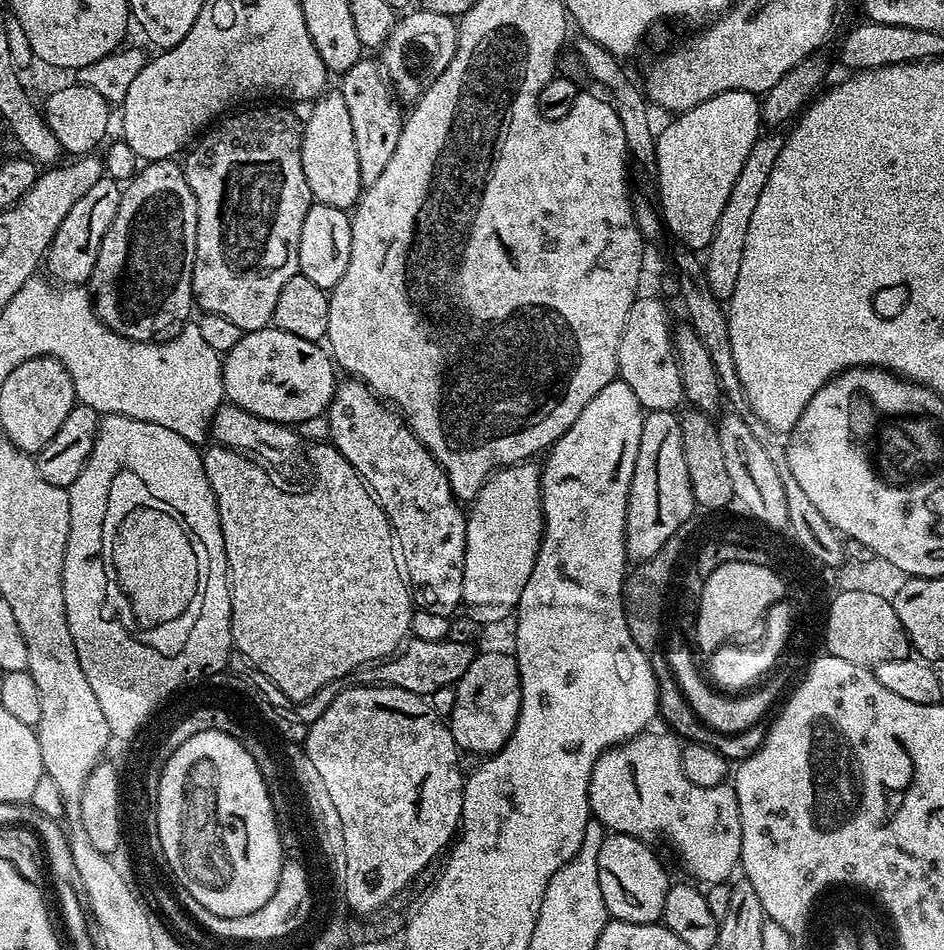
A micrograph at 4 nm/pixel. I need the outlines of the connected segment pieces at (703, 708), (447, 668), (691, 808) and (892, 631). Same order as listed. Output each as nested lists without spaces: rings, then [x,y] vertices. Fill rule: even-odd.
[[[680,632],[674,633],[672,637],[670,636],[666,640],[666,643],[668,642],[666,655],[670,662],[670,670],[682,690],[686,702],[690,702],[694,714],[698,714],[698,718],[703,724],[710,726],[716,732],[725,734],[744,732],[747,728],[754,727],[768,711],[770,711],[769,713],[773,711],[772,703],[776,700],[776,688],[774,685],[761,683],[759,686],[753,687],[743,694],[725,694],[709,683],[702,668],[702,673],[700,673],[700,668],[696,665],[695,658],[692,657],[694,648],[690,643],[689,637],[687,640]]]
[[[412,638],[403,645],[402,650],[371,665],[356,669],[350,680],[353,685],[375,684],[390,688],[404,688],[416,696],[431,697],[433,692],[453,687],[466,674],[467,668],[477,655],[477,649],[463,644],[460,640],[449,638],[438,642],[422,642]]]
[[[645,730],[625,744],[608,748],[598,758],[598,762],[594,762],[588,787],[588,811],[591,819],[596,820],[609,833],[621,832],[645,842],[652,842],[655,836],[665,832],[680,847],[680,852],[692,871],[693,881],[704,886],[723,884],[732,871],[737,871],[742,850],[742,818],[738,810],[736,789],[732,786],[694,786],[694,782],[690,782],[690,778],[682,774],[681,741],[667,731],[652,731]]]
[[[857,590],[837,591],[834,596],[830,600],[830,622],[822,630],[827,655],[865,666],[902,660],[909,655],[908,635],[904,633],[902,622],[898,622],[898,614],[894,614],[891,600]]]

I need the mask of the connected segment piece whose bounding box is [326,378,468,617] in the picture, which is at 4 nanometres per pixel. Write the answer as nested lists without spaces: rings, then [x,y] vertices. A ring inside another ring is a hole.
[[[344,378],[336,385],[336,393],[326,413],[330,426],[330,443],[354,466],[354,470],[372,489],[372,495],[382,506],[392,527],[398,553],[398,563],[416,608],[430,610],[430,614],[451,617],[464,599],[464,559],[466,558],[466,526],[468,518],[461,501],[452,492],[450,482],[430,450],[412,433],[412,427],[399,412],[381,402],[376,393],[355,378]]]

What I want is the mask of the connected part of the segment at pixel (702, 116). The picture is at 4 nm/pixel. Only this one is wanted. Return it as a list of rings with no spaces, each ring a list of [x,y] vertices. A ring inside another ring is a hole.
[[[734,90],[733,92],[723,92],[709,100],[703,100],[698,106],[694,106],[689,112],[681,112],[672,121],[659,130],[656,139],[656,173],[654,181],[660,187],[660,204],[658,200],[658,211],[662,217],[662,224],[665,229],[672,231],[672,236],[683,247],[693,250],[707,249],[710,238],[714,238],[714,226],[718,222],[718,214],[722,214],[722,206],[726,206],[726,198],[730,198],[730,190],[734,190],[734,182],[738,178],[738,174],[742,174],[742,162],[746,162],[746,154],[750,154],[752,144],[756,137],[761,135],[760,114],[762,115],[762,104],[755,92],[743,92],[742,90]]]

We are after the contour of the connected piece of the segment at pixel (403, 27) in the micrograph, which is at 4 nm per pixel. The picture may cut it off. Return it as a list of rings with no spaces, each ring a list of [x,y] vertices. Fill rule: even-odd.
[[[423,10],[409,11],[409,16],[401,15],[397,19],[394,30],[390,30],[390,38],[386,38],[384,47],[379,49],[378,60],[386,73],[387,79],[394,85],[394,92],[401,101],[415,102],[450,66],[450,58],[454,58],[458,24],[446,14],[430,14]]]

